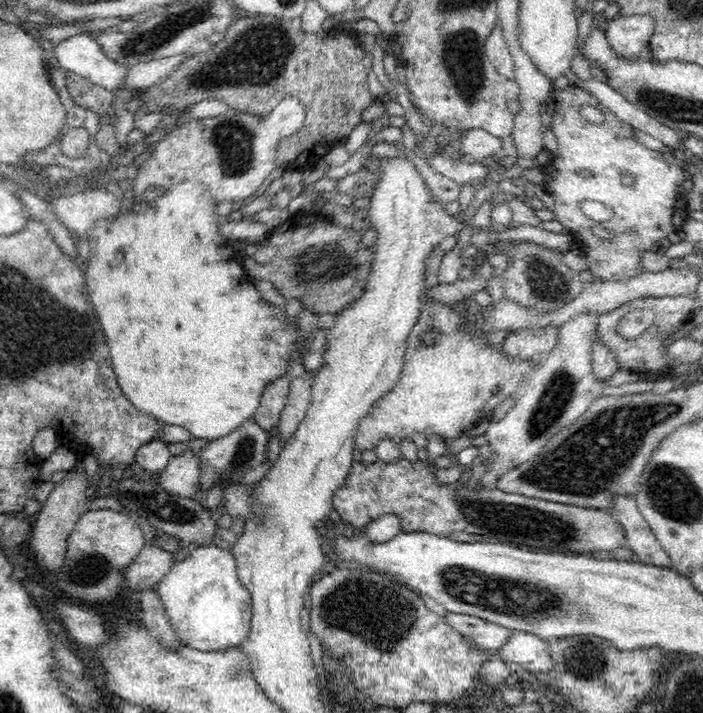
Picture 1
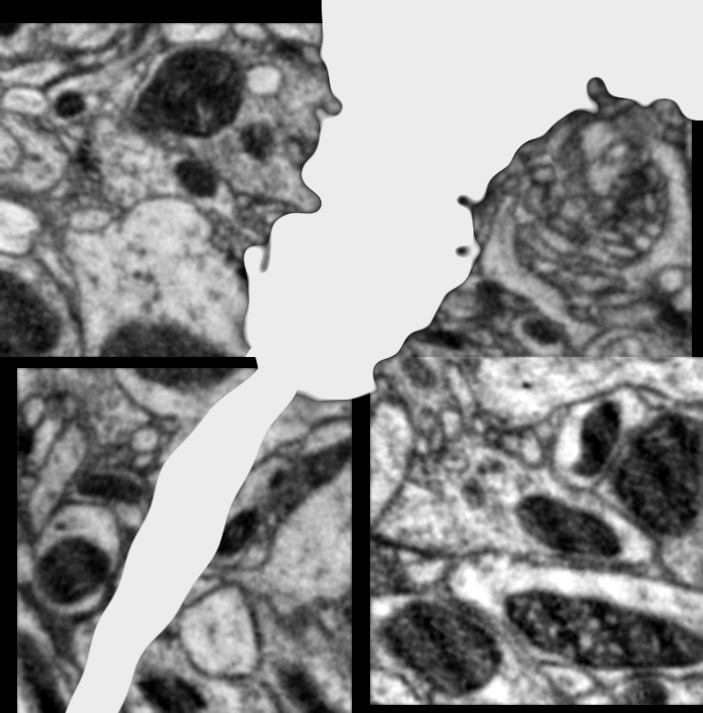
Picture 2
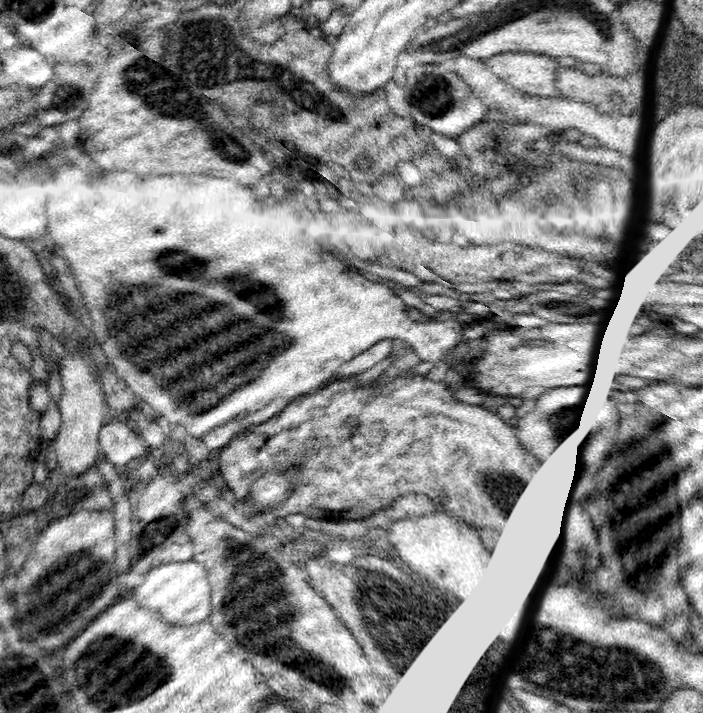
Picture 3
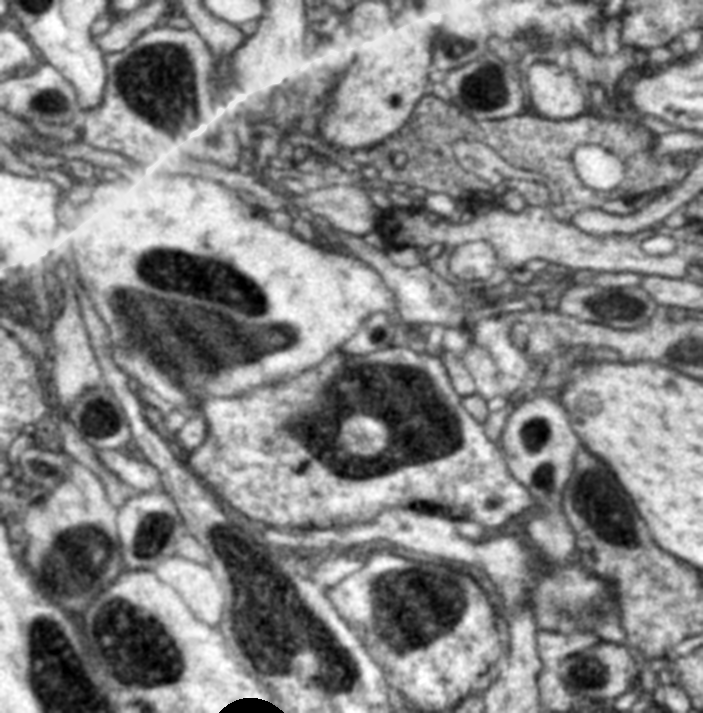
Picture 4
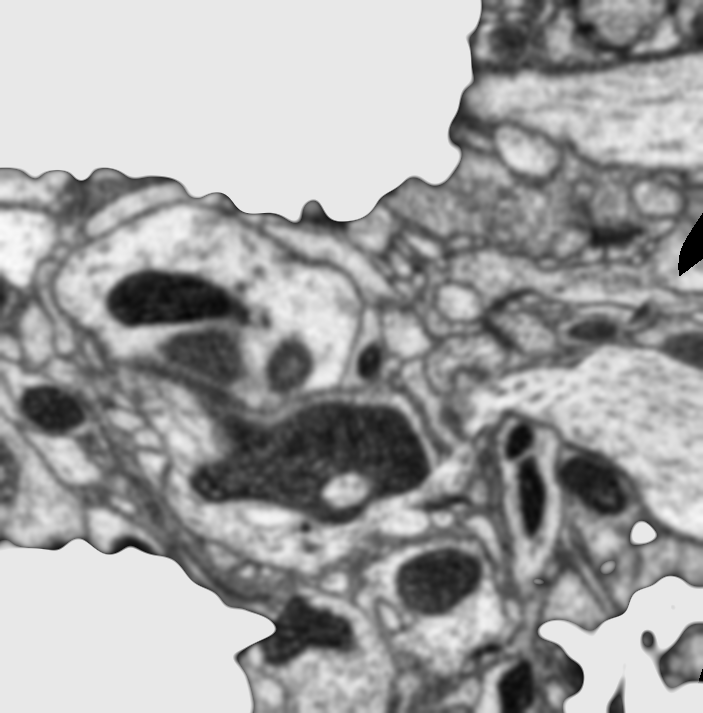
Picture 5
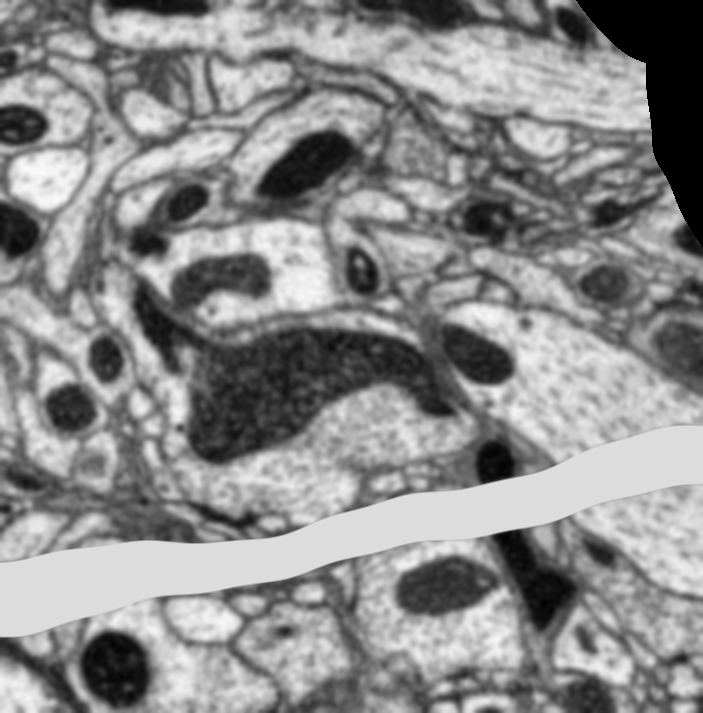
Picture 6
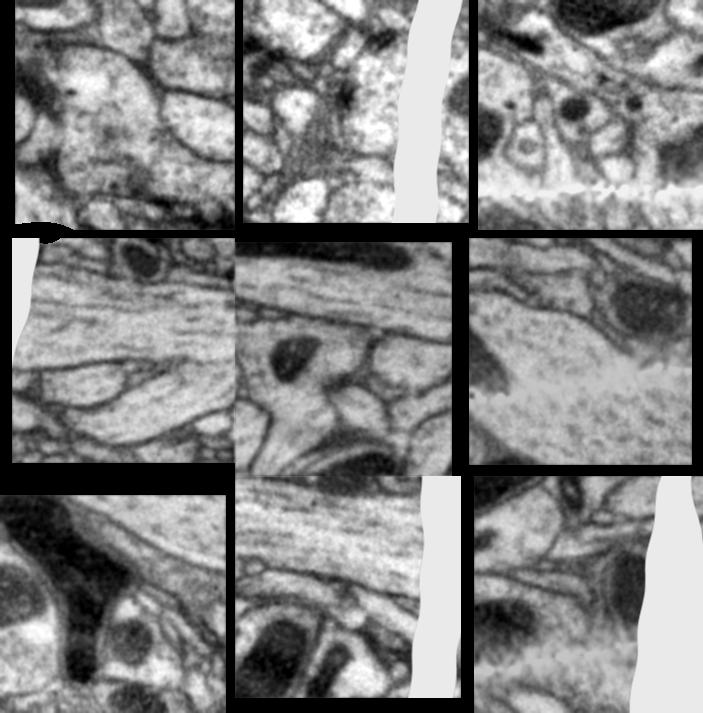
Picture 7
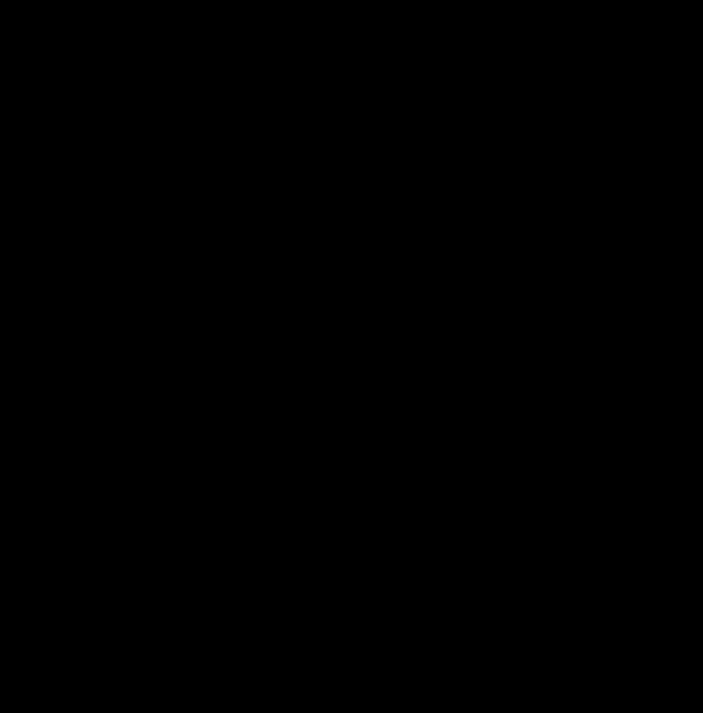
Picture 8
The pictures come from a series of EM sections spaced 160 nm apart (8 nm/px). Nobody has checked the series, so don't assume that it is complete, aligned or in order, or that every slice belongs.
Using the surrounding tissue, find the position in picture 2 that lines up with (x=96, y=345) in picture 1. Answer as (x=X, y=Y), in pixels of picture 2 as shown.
(x=84, y=351)

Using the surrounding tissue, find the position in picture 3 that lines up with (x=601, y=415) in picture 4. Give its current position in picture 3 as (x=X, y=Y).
(x=637, y=425)

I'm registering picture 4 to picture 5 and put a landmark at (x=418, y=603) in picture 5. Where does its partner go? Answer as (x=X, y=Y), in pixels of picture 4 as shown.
(x=405, y=620)

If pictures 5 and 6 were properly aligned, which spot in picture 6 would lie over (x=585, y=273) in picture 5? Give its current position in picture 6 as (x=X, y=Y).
(x=581, y=217)

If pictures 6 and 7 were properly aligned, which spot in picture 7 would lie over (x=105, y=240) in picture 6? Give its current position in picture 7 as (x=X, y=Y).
(x=558, y=22)

